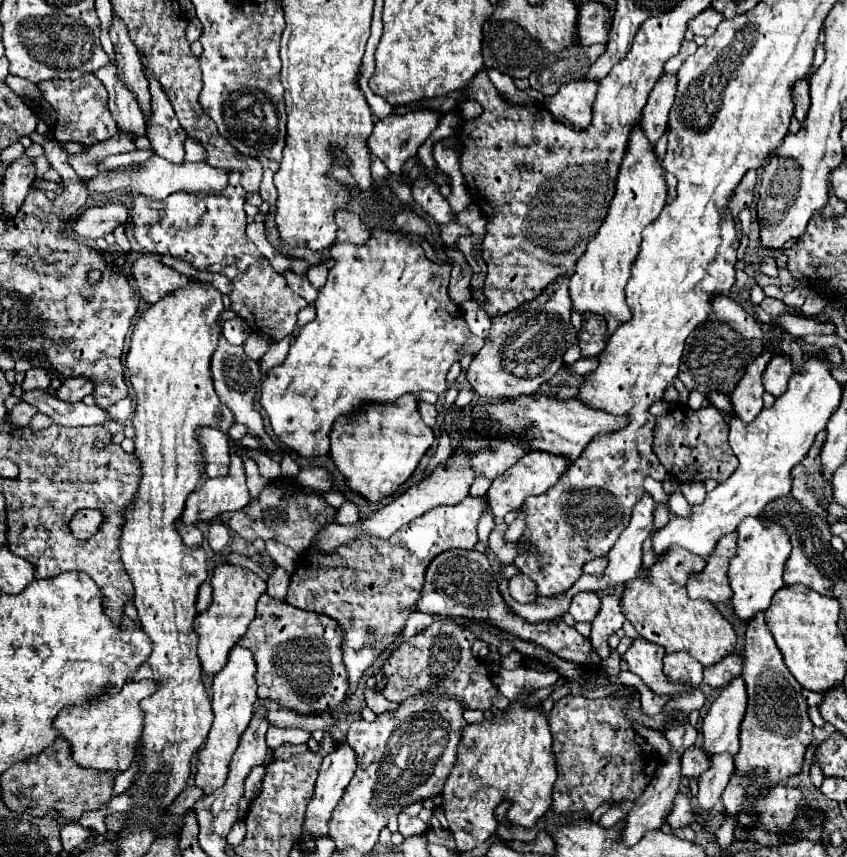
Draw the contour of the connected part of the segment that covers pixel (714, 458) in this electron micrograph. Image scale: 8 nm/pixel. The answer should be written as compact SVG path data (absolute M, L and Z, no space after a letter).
M678 405L668 415L656 417L652 447L660 463L680 483L706 481L706 479L722 483L738 467L738 459L728 443L728 425L720 415L720 411L712 405L704 405L698 411L692 411L688 405Z

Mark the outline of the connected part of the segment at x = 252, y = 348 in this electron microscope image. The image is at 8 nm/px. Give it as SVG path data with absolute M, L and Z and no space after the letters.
M252 333L248 339L246 339L246 343L244 343L244 351L246 351L246 355L250 357L250 359L260 359L266 351L268 351L268 347L270 347L270 339L266 339L264 335L260 337L260 335L256 335L256 333Z

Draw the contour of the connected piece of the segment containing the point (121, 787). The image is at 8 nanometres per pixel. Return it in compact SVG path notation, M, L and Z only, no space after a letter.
M132 763L131 766L124 772L118 774L115 778L113 796L120 795L120 793L124 792L131 785L131 782L136 775L138 770L138 765L136 763Z

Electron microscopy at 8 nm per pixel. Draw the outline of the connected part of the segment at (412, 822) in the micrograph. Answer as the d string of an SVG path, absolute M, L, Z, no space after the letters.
M404 813L398 815L398 823L400 823L400 829L398 829L398 831L400 831L404 837L420 835L420 833L424 833L424 831L428 829L428 825L426 825L420 817L410 817L410 815L404 815Z

